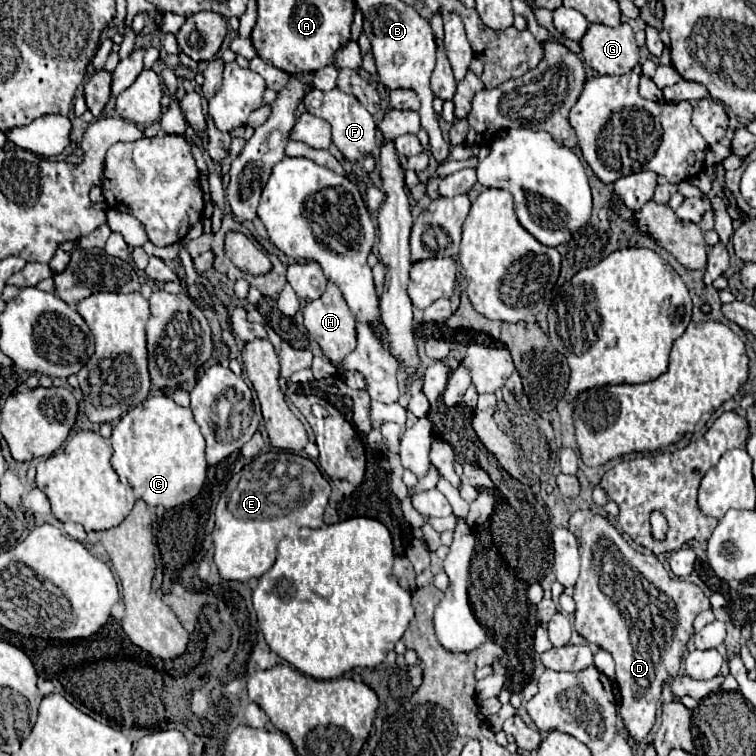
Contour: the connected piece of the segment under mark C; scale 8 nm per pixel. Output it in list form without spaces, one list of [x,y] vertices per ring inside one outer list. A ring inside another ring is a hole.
[[[157,395],[157,397],[147,397],[141,405],[133,407],[129,413],[125,413],[119,423],[113,427],[113,457],[111,457],[111,467],[119,477],[125,477],[135,495],[143,499],[149,507],[163,505],[165,509],[173,509],[181,503],[191,501],[203,487],[205,483],[205,473],[207,473],[207,461],[205,461],[205,439],[201,435],[199,425],[193,421],[191,409],[179,407],[171,397]]]

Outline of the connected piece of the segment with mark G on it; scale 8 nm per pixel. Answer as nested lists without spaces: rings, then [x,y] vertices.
[[[601,23],[589,25],[585,37],[581,39],[581,49],[583,61],[599,75],[623,75],[629,73],[639,63],[639,47],[635,45],[633,29],[629,23],[621,23],[619,27],[607,27]]]

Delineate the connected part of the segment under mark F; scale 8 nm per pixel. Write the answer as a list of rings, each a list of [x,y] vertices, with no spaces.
[[[337,87],[331,89],[331,91],[313,89],[313,91],[309,91],[305,95],[305,107],[307,107],[309,113],[313,113],[313,115],[325,119],[325,121],[329,121],[329,125],[333,129],[333,143],[343,153],[343,157],[349,159],[351,163],[361,161],[365,155],[373,153],[379,147],[375,119],[373,119],[373,115],[363,105],[359,105],[357,97],[351,97],[351,95],[343,93]]]

